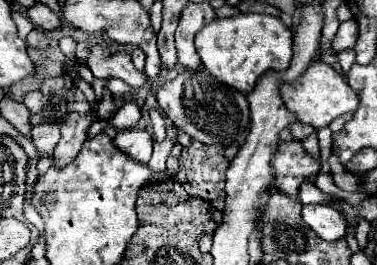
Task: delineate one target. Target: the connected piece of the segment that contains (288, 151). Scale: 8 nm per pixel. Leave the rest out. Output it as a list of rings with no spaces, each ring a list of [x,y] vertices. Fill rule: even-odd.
[[[299,140],[279,142],[279,154],[275,154],[275,188],[287,194],[297,194],[303,180],[315,180],[319,164],[311,162]]]

